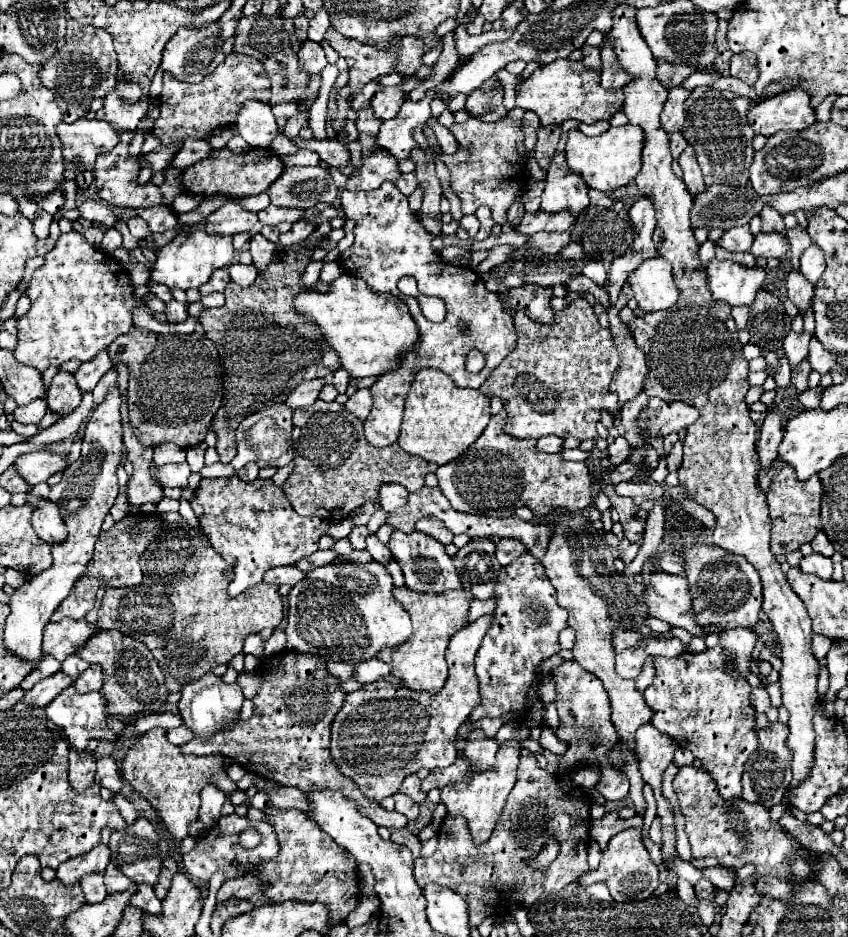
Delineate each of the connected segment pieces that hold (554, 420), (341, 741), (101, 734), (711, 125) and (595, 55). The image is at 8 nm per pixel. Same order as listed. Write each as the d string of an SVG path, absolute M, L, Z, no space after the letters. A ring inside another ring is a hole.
M578 297L566 309L556 311L552 325L542 325L530 319L524 311L514 313L514 325L518 331L516 349L490 373L490 377L480 387L484 395L500 397L504 401L504 409L508 411L508 423L504 431L518 439L540 439L546 435L556 435L562 439L576 437L580 441L596 439L596 423L602 419L600 411L606 409L612 417L616 417L620 411L616 395L608 391L612 373L618 367L618 351L610 331L598 323L592 307L582 297Z
M484 615L468 627L460 629L450 639L446 651L450 675L440 693L432 695L410 691L400 687L396 679L386 677L346 695L346 703L332 723L334 761L368 799L380 803L384 797L394 795L400 789L404 777L416 773L422 767L432 771L436 767L442 769L454 763L458 757L454 747L458 729L468 721L472 709L480 705L474 657L486 629L490 627L490 621L492 615Z
M72 687L64 689L50 705L44 707L46 715L58 725L64 729L64 735L68 739L68 743L72 747L76 747L76 751L84 751L88 747L88 741L90 739L98 739L98 741L118 741L122 735L120 733L114 733L108 729L106 725L106 713L104 713L104 697L100 693L78 693Z
M698 87L692 91L690 99L684 103L686 123L684 137L688 143L694 143L698 165L702 169L706 187L722 183L730 187L742 187L750 179L750 165L754 159L752 139L754 131L748 127L748 111L752 107L750 99L738 97L730 91L718 91L712 87Z
M584 45L582 47L582 53L584 53L582 63L586 67L594 67L594 69L600 71L600 49L598 47L590 47L590 45Z

